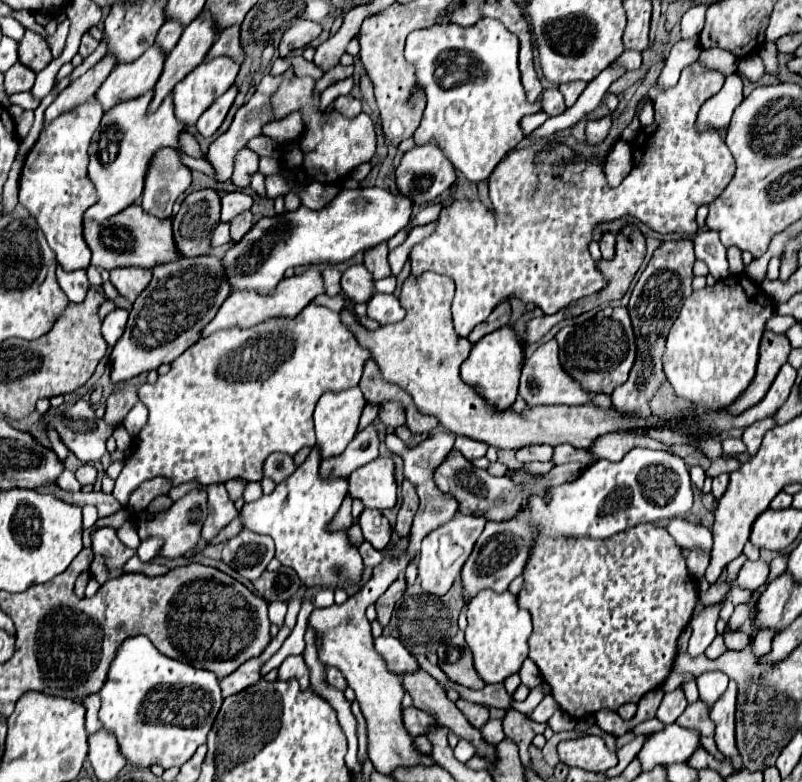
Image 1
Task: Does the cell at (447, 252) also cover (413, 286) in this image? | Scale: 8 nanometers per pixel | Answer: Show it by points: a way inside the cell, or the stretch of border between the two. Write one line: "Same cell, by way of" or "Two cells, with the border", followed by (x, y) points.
Two cells, with the border (412, 272), (415, 276), (420, 276), (424, 271), (433, 271), (454, 280), (455, 297), (451, 304), (453, 324), (455, 330), (462, 337), (468, 338)

